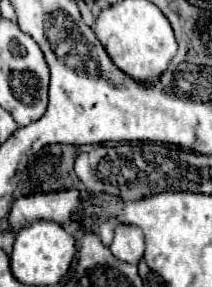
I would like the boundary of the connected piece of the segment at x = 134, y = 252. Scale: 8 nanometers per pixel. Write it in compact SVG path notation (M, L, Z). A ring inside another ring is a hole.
M119 223L115 229L115 239L111 243L111 253L125 263L139 263L145 251L145 237L137 225Z

